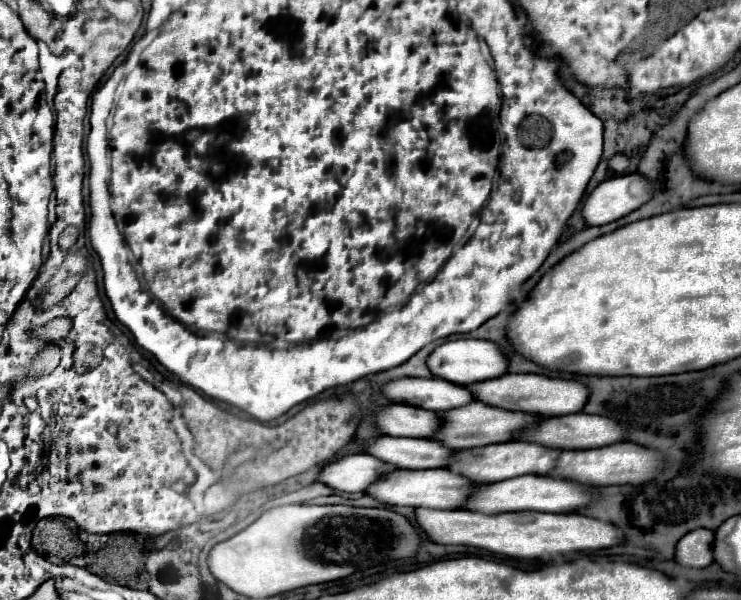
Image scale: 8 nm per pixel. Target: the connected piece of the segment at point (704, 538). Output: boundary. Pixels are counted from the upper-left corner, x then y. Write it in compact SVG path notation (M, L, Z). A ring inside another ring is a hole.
M697 528L685 534L677 544L675 560L691 568L709 566L713 562L713 540L715 540L715 532L707 528Z

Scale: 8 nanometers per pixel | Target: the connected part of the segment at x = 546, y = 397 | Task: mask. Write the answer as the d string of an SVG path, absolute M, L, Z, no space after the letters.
M505 374L497 380L485 380L481 384L469 386L475 394L475 400L481 400L491 406L519 412L535 412L541 416L563 416L561 410L581 410L589 398L589 388L577 380L547 378L541 374Z

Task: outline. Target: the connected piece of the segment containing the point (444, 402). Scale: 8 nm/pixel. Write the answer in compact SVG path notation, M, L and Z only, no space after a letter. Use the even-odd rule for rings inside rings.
M401 378L383 386L383 394L391 402L409 406L433 406L427 410L445 412L467 406L473 402L473 394L459 384L451 384L441 378Z

